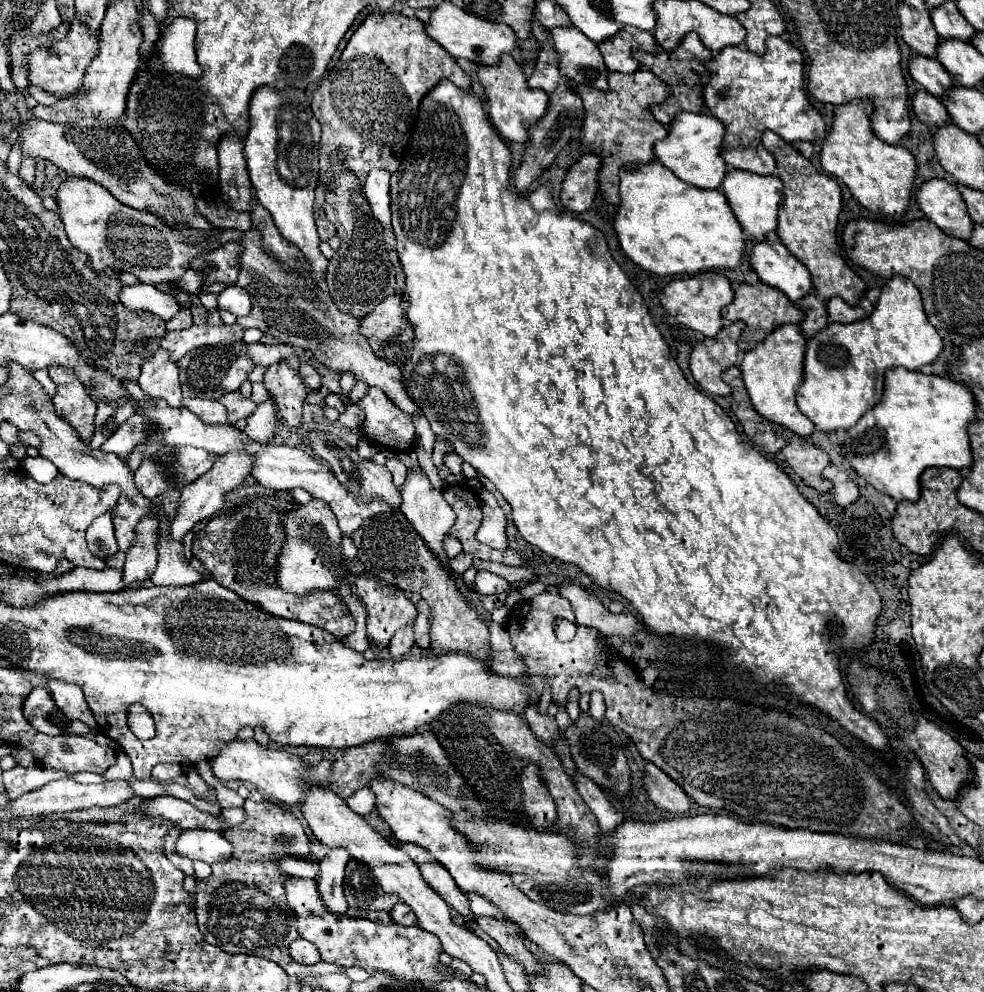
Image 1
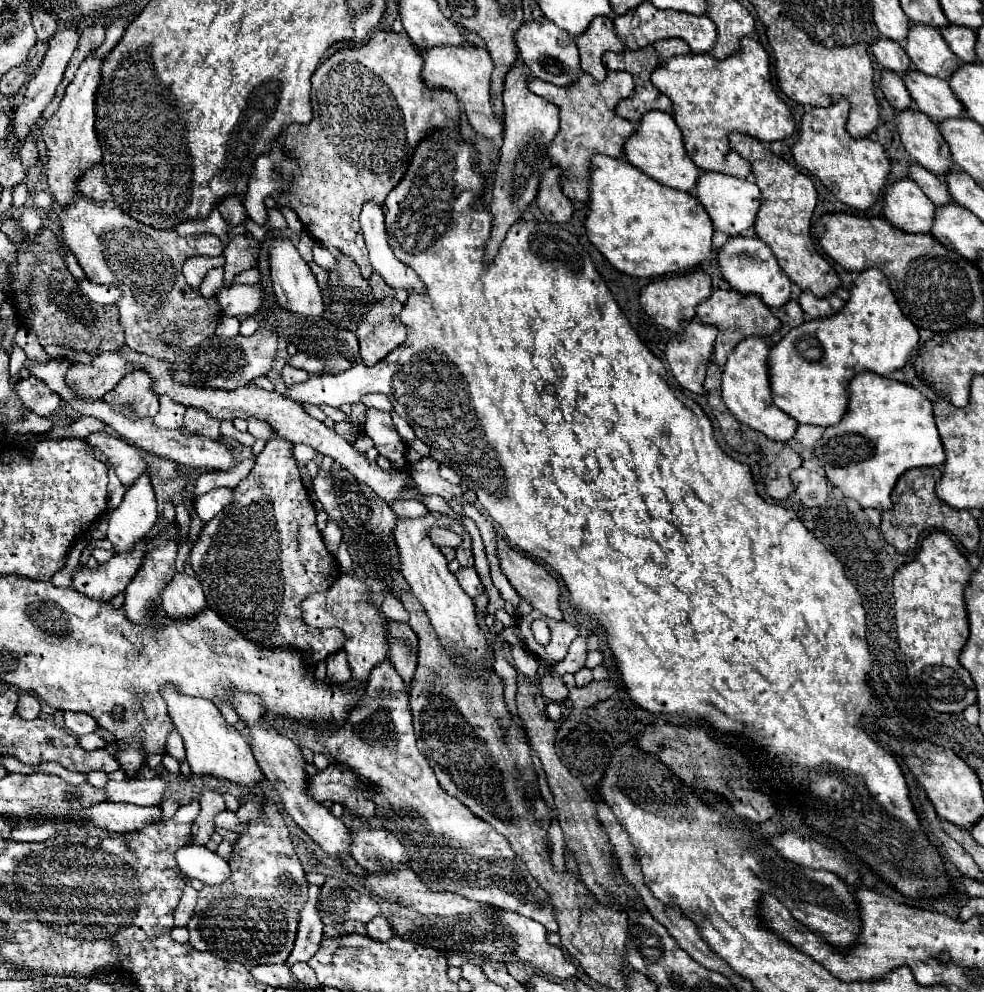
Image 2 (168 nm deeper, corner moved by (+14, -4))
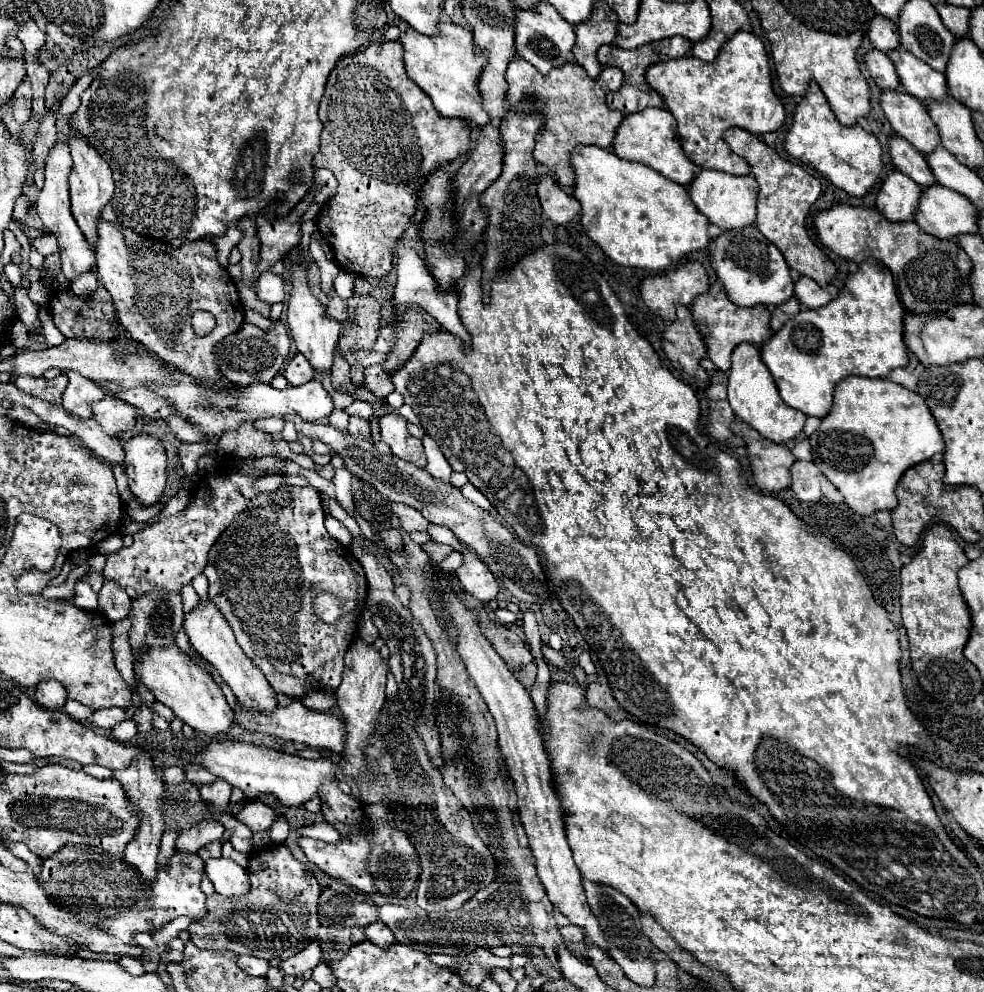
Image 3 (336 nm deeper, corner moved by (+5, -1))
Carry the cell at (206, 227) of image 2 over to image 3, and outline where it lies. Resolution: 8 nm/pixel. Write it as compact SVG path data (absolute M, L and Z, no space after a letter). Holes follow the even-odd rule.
M227 228L227 232L225 232L223 236L211 238L211 242L213 242L215 248L217 248L217 260L219 260L219 264L221 264L223 268L229 266L229 252L237 246L237 242L241 240L241 236L243 236L243 234L241 234L237 228Z

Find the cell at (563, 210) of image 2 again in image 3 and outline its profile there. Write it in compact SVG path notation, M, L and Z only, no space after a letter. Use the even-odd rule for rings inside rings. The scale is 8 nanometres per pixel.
M551 176L539 178L537 196L543 212L553 224L567 224L581 208L579 202L573 196L569 196Z

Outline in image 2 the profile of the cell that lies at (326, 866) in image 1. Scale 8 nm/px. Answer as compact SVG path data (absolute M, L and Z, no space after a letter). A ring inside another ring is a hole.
M308 885L308 899L300 913L294 949L286 961L288 967L292 967L298 961L308 961L318 951L318 943L322 939L322 929L324 929L324 923L318 911L318 897L320 897L320 887Z

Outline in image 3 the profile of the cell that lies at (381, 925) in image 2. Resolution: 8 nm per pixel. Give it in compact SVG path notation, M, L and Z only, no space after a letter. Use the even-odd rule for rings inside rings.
M379 920L365 928L365 938L369 942L375 942L375 946L379 946L379 948L387 948L387 946L395 944L393 932L383 922L379 922Z

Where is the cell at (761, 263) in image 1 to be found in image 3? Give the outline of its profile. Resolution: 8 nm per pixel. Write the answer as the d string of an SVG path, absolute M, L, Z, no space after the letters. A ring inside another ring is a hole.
M755 228L727 230L709 244L711 266L721 280L727 298L737 306L779 306L793 296L793 280L783 254Z

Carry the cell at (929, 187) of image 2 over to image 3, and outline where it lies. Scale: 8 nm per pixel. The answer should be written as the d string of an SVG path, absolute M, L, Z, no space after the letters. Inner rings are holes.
M891 136L889 138L889 156L893 166L907 174L911 180L915 180L919 186L931 186L935 184L935 176L931 174L925 156L919 154L919 150L915 150L905 138L901 136Z

